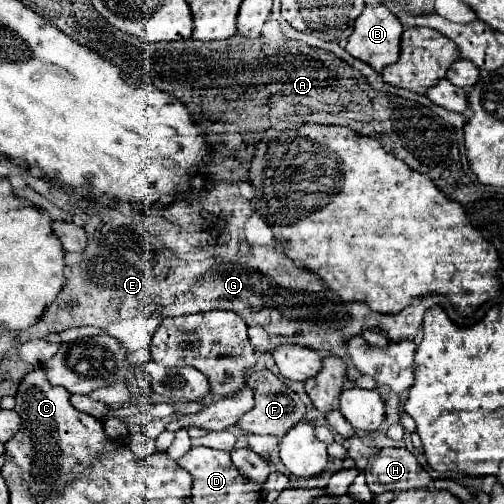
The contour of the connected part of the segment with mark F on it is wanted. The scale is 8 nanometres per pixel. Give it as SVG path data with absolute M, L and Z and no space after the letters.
M268 371L252 373L246 381L246 387L254 393L254 407L250 411L246 411L246 415L242 415L236 425L246 435L274 435L280 439L292 425L296 425L298 421L304 421L306 407L304 407L302 399L272 371L270 373Z

